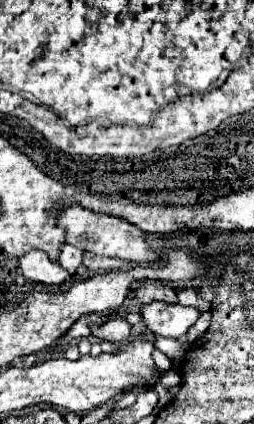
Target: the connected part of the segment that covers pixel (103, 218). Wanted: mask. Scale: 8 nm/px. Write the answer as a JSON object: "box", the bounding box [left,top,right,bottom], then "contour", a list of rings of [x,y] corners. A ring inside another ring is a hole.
{"box":[55,205,159,263],"contour":[[[59,205],[55,209],[55,215],[57,215],[57,225],[65,229],[65,241],[83,251],[91,251],[103,257],[119,257],[133,263],[153,263],[159,259],[159,255],[147,247],[143,231],[125,219],[105,213],[95,213],[81,205]]]}

